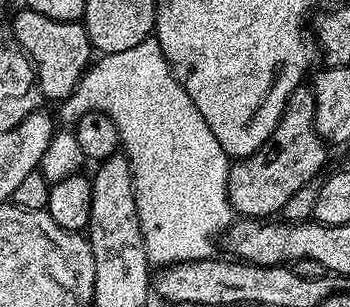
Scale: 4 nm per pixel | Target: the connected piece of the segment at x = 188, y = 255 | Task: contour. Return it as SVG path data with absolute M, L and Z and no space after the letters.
M155 39L138 43L138 47L130 47L130 51L105 53L99 59L100 62L89 64L74 92L59 102L57 120L72 125L90 111L110 115L120 132L123 152L132 164L132 187L136 191L136 206L149 262L163 267L178 261L204 261L217 252L217 238L234 220L228 198L228 154L222 151L222 143L214 139L214 131L206 127L206 119L202 119L202 111L194 107L194 99L190 99L182 83L178 83Z

